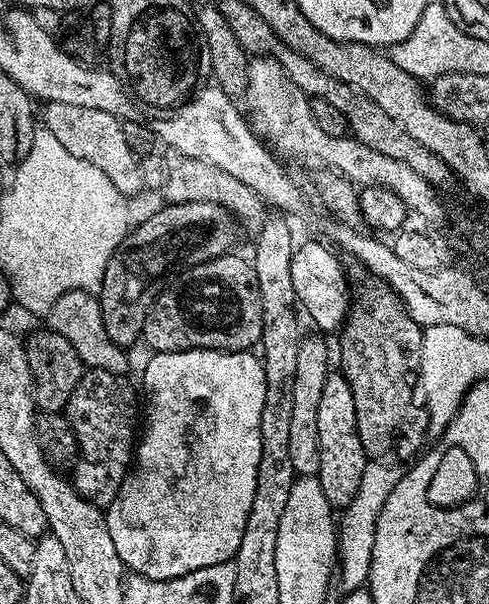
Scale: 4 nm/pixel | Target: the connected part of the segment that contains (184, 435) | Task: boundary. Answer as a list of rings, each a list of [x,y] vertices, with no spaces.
[[[176,350],[173,354],[162,354],[160,352],[152,355],[153,359],[145,366],[145,375],[142,376],[141,382],[145,385],[145,410],[143,406],[143,426],[145,422],[145,431],[140,431],[139,441],[135,446],[135,457],[131,463],[131,469],[125,475],[125,483],[119,488],[119,492],[115,496],[115,500],[104,511],[105,523],[107,524],[107,532],[111,532],[111,541],[115,543],[115,552],[119,556],[119,560],[134,575],[150,578],[153,582],[170,582],[172,578],[182,578],[188,574],[196,574],[198,572],[208,571],[210,568],[221,568],[228,563],[239,552],[239,544],[243,540],[243,528],[247,528],[247,516],[251,512],[251,500],[255,500],[255,480],[259,472],[259,452],[261,445],[259,444],[259,416],[263,416],[263,400],[265,399],[265,369],[261,366],[260,357],[256,353],[246,352],[243,350]]]

